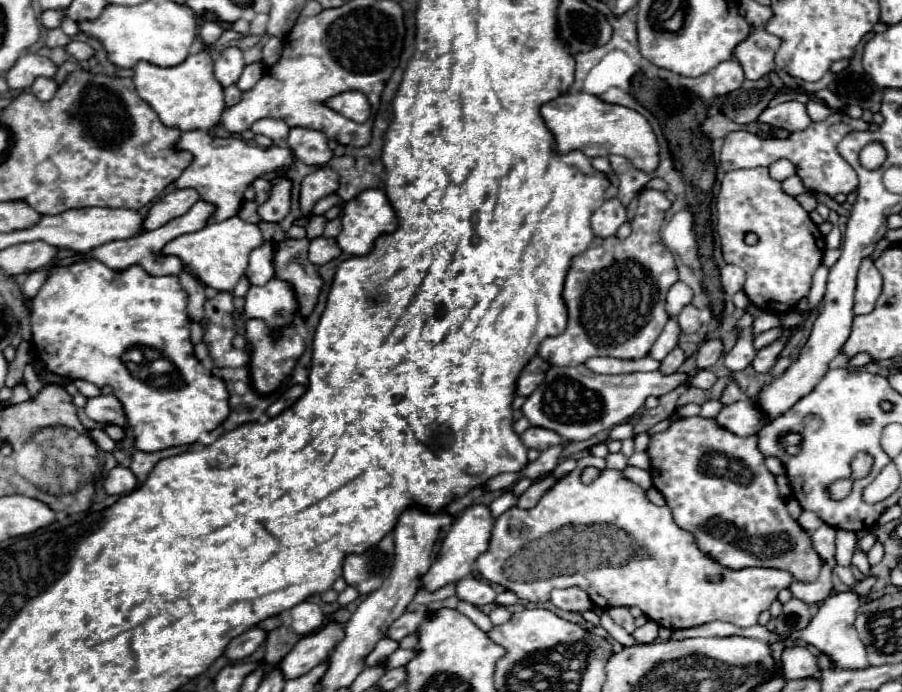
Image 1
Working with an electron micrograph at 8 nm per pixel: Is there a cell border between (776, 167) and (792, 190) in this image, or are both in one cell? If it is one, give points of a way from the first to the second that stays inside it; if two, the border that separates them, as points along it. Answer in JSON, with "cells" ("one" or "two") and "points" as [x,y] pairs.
{"cells":"two","points":[[781,183],[783,183],[787,178],[790,178],[791,176],[797,174]]}

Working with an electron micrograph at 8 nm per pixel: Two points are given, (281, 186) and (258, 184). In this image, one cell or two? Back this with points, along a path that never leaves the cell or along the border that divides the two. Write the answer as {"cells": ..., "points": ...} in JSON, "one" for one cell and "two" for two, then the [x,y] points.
{"cells":"two","points":[[258,205],[263,204],[263,202],[266,202],[267,198],[269,198],[269,194],[271,191],[270,178]]}

